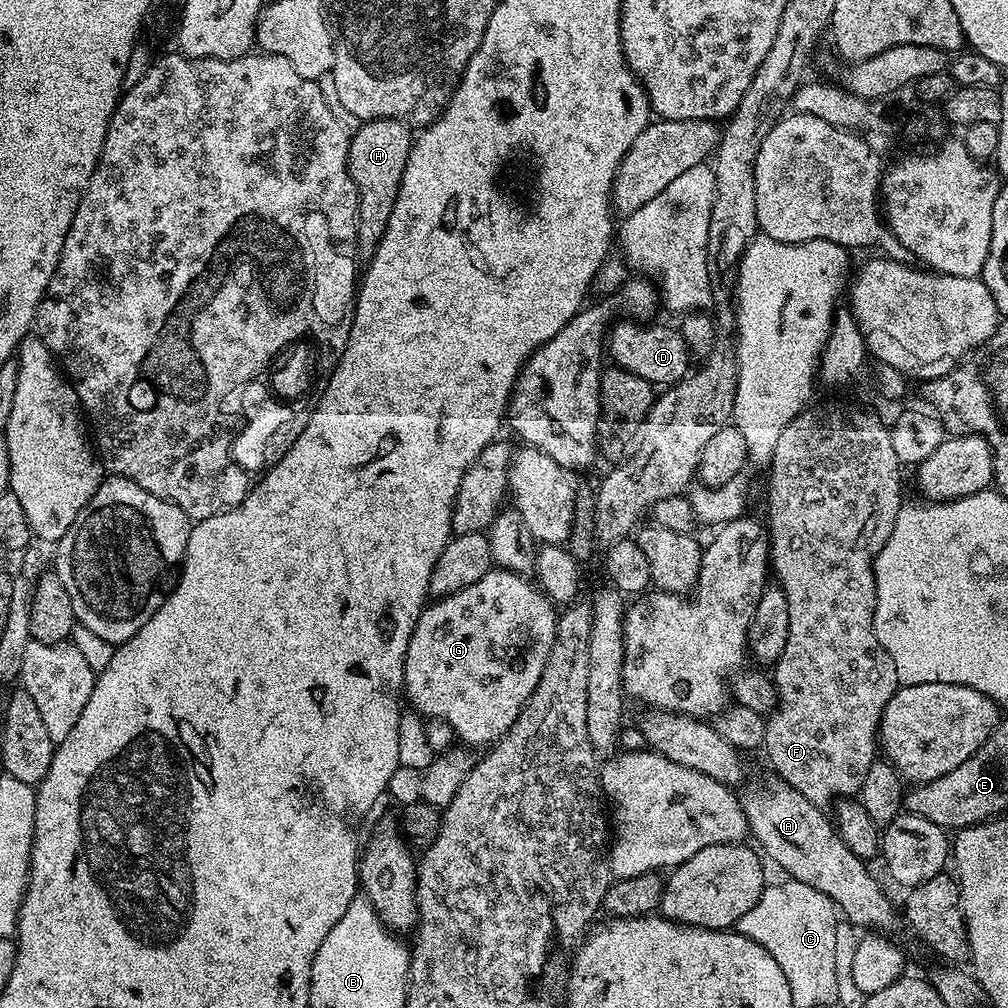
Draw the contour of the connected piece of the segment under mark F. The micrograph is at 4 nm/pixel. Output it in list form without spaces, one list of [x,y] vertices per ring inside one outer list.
[[[824,404],[821,408],[805,407],[782,430],[778,442],[774,446],[768,472],[768,520],[766,531],[770,541],[770,564],[780,575],[778,586],[786,594],[786,602],[790,602],[790,634],[786,634],[786,650],[776,659],[774,665],[774,683],[779,700],[778,707],[767,717],[764,725],[764,742],[762,752],[768,755],[772,763],[771,771],[785,780],[802,798],[810,798],[810,802],[821,806],[831,805],[845,798],[852,798],[859,793],[862,782],[866,782],[866,774],[870,774],[870,766],[878,758],[878,733],[880,719],[886,710],[886,702],[901,687],[898,670],[894,670],[894,661],[890,654],[882,650],[872,625],[872,609],[876,607],[876,579],[874,564],[876,555],[886,546],[890,534],[894,530],[896,515],[902,503],[900,497],[900,471],[902,465],[898,454],[894,454],[894,446],[890,443],[889,425],[883,424],[872,412],[864,408],[855,408],[852,404]]]

